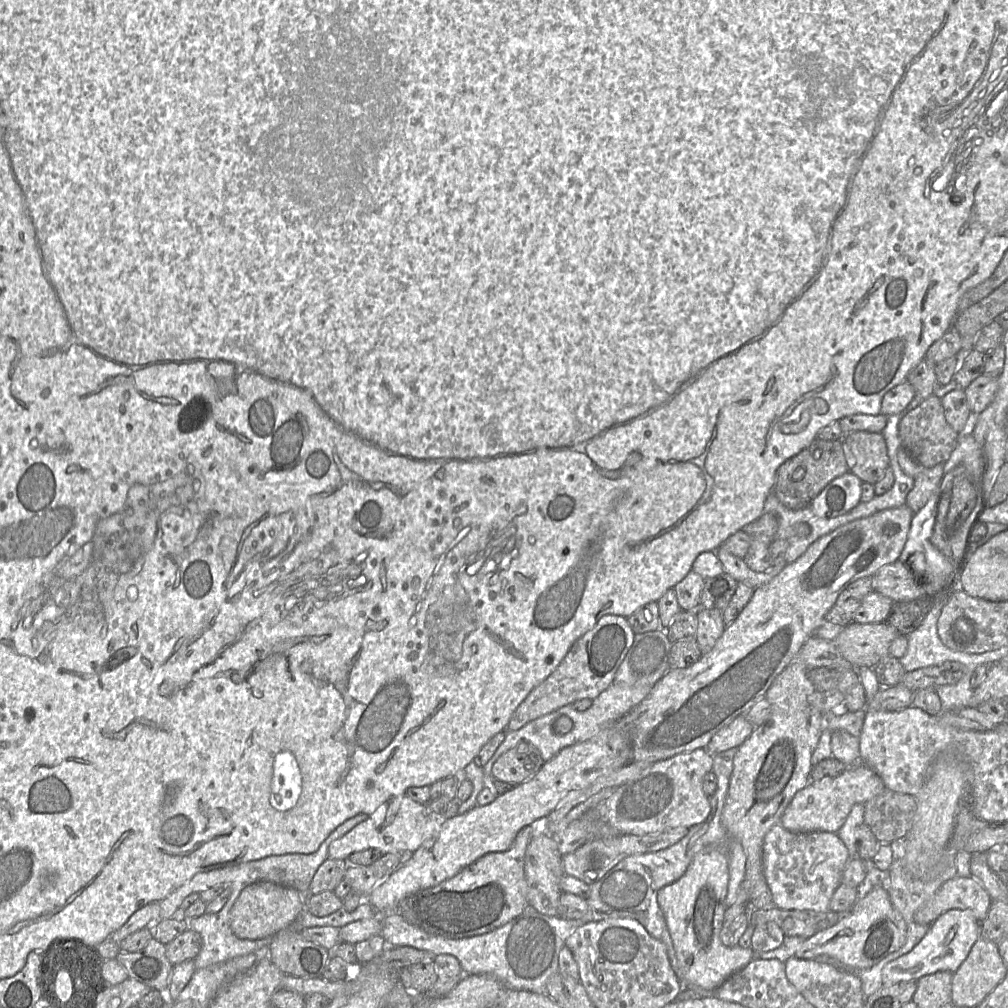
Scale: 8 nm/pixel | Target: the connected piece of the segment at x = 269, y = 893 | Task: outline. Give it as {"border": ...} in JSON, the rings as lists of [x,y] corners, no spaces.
{"border":[[[271,881],[255,882],[247,886],[235,901],[229,917],[231,931],[240,939],[272,938],[294,924],[305,910],[305,903],[302,893],[293,887]]]}

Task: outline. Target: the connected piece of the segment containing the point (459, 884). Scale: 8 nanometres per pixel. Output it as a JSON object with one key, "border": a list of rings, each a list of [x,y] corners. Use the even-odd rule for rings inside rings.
{"border":[[[531,826],[522,828],[507,851],[480,857],[455,876],[404,898],[393,912],[430,935],[449,939],[478,936],[505,925],[529,906],[524,857],[533,836]]]}

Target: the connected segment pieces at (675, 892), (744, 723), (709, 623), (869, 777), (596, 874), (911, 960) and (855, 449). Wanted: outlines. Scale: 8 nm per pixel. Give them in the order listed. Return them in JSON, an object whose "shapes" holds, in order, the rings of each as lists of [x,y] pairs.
{"shapes":[[[[715,849],[697,853],[686,872],[658,892],[658,904],[672,938],[677,959],[675,974],[683,983],[715,991],[732,974],[744,968],[755,957],[751,947],[725,946],[720,938],[728,885],[728,858]]],[[[738,716],[711,738],[706,746],[706,751],[714,756],[723,751],[737,748],[751,735],[754,729],[745,716]]],[[[697,609],[696,641],[702,655],[708,653],[723,634],[726,624],[718,609]]],[[[858,762],[846,767],[836,777],[825,777],[818,781],[810,781],[794,795],[778,825],[796,833],[818,831],[836,833],[845,823],[851,808],[855,804],[865,804],[885,789],[882,780],[875,771],[864,763]]],[[[680,826],[653,834],[620,834],[612,838],[587,841],[572,853],[562,856],[563,871],[565,875],[573,876],[591,886],[624,858],[632,855],[657,852],[668,848],[681,840],[687,833],[688,828]]],[[[949,910],[931,925],[922,940],[907,954],[888,962],[882,969],[883,986],[917,981],[939,971],[954,973],[967,958],[972,946],[982,936],[981,923],[968,911]]],[[[854,431],[842,441],[850,458],[849,472],[873,485],[884,477],[890,459],[881,432]]]]}

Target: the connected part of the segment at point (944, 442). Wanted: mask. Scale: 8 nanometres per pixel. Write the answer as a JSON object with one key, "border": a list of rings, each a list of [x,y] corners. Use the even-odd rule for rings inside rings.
{"border":[[[934,394],[908,412],[899,423],[901,447],[924,468],[932,468],[946,463],[958,444],[959,432],[947,422],[941,399]]]}

